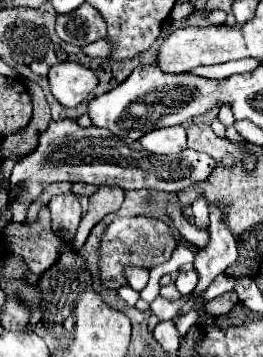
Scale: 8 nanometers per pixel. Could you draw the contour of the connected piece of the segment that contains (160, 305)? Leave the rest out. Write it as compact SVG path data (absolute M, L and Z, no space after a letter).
M161 295L151 303L151 313L157 315L161 321L167 321L167 319L173 319L177 309L183 305L185 301L177 301L177 303L171 303L167 299L163 299Z

